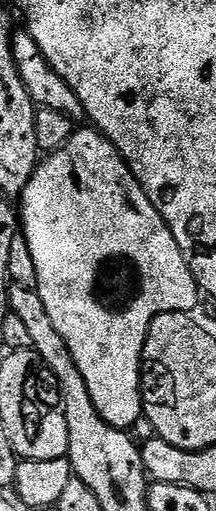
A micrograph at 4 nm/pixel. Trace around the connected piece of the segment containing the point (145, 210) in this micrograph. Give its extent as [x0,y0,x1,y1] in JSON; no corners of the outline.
[20,129,200,429]

